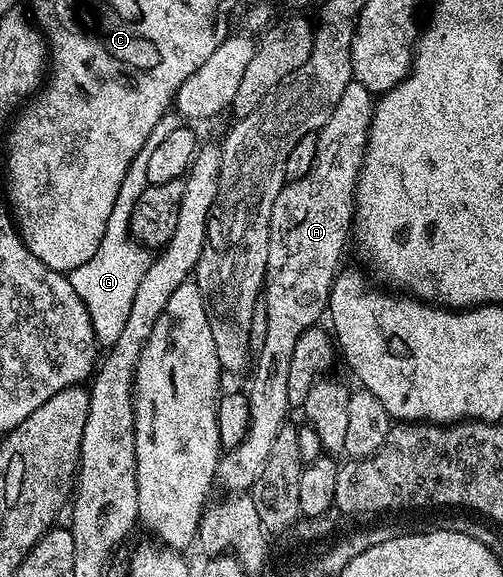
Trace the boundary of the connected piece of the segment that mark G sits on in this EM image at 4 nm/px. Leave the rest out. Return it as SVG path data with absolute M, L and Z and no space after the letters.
M121 199L121 207L117 207L117 211L111 209L113 223L107 221L107 229L103 233L103 241L99 241L95 257L91 257L87 265L79 265L79 269L68 272L75 293L79 293L89 310L97 342L105 349L119 341L119 333L123 333L123 325L131 313L131 301L135 301L135 289L139 289L139 281L143 281L143 273L147 273L151 262L150 252L131 238L130 215L132 212L125 207L125 199Z

